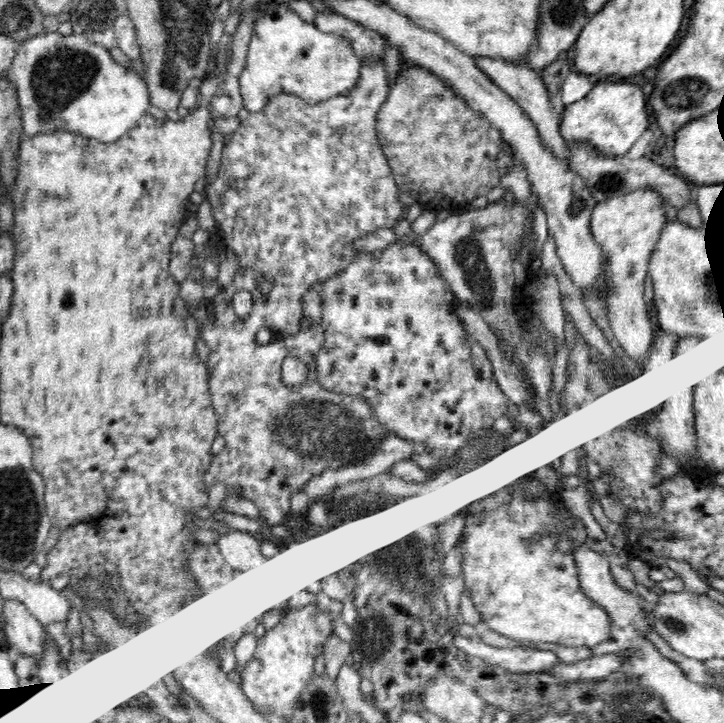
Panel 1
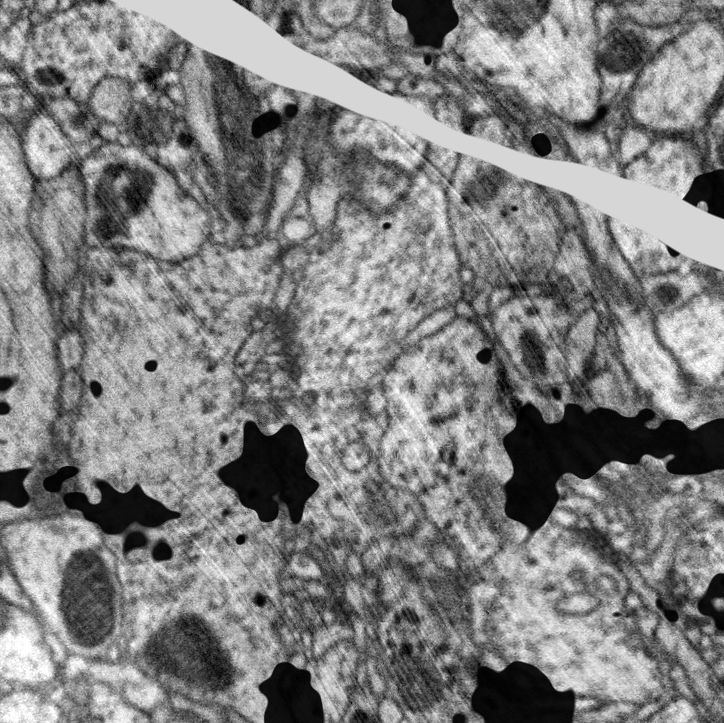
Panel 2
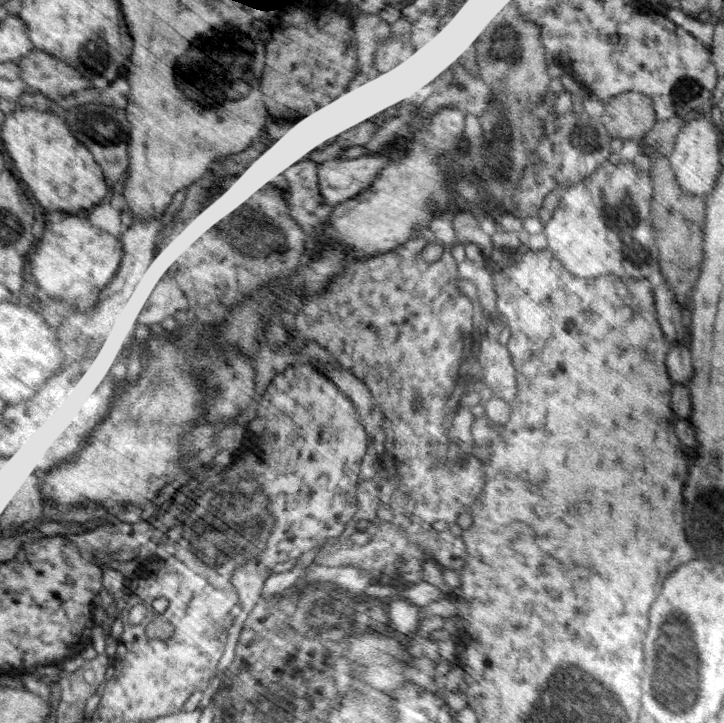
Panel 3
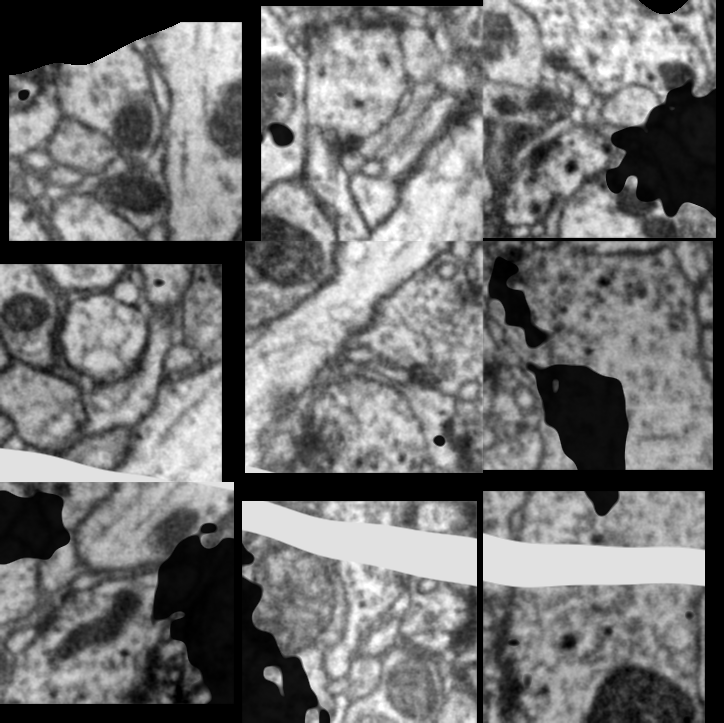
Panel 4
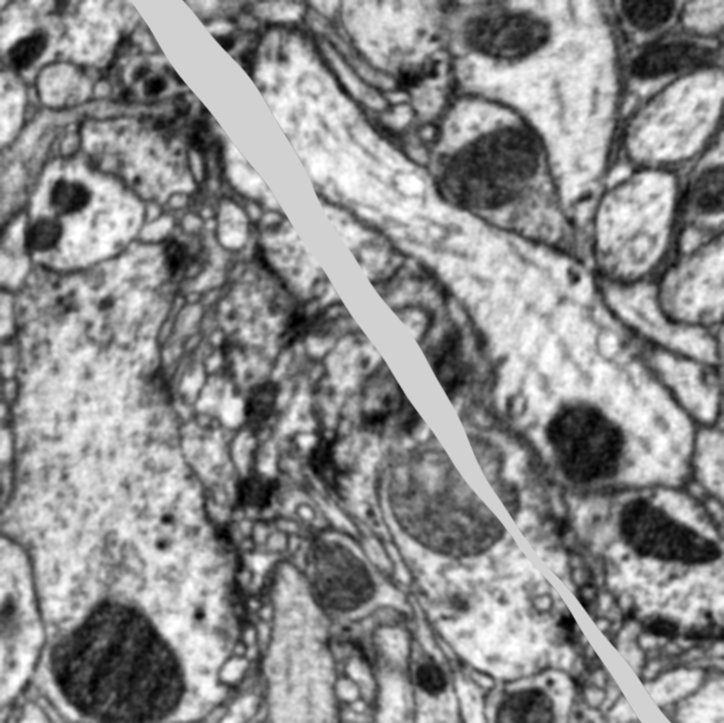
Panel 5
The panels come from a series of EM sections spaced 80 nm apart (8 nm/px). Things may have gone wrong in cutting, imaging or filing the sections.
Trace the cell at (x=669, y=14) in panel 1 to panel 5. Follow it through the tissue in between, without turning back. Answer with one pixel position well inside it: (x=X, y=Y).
(x=677, y=123)

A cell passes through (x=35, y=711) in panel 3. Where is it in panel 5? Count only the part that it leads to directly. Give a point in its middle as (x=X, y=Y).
(x=720, y=715)

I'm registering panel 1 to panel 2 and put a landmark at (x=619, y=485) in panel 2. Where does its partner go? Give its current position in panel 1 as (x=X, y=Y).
(x=557, y=399)

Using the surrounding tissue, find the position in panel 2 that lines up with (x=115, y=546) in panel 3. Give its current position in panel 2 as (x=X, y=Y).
(x=632, y=508)

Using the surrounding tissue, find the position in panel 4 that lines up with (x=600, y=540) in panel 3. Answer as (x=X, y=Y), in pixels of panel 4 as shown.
(x=642, y=509)

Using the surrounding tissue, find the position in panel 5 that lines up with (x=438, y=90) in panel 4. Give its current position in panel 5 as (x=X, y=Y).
(x=317, y=18)

